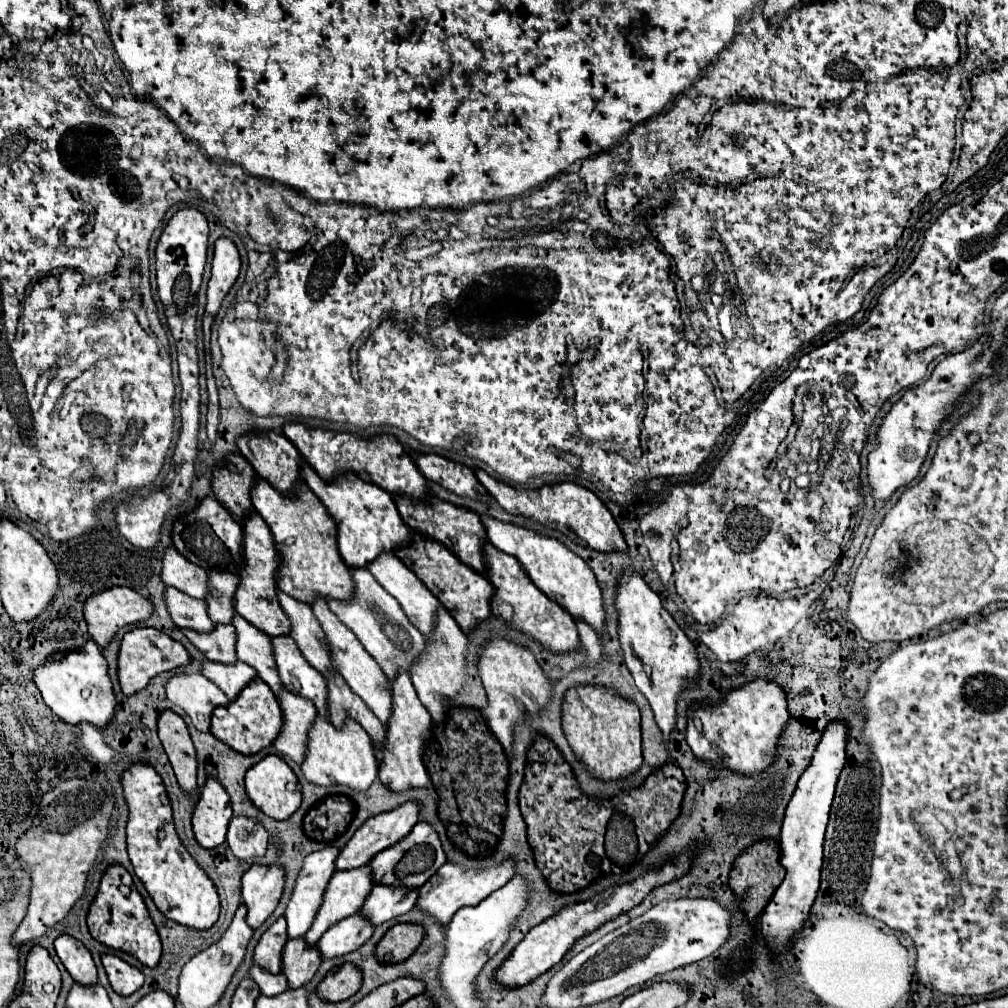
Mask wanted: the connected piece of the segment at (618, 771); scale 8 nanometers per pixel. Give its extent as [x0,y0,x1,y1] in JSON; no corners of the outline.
[562,686,642,782]

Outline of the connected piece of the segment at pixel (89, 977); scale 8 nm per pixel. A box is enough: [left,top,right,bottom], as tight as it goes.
[54,934,96,986]

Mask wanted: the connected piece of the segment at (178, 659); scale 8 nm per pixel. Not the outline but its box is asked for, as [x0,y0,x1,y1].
[118,628,192,696]

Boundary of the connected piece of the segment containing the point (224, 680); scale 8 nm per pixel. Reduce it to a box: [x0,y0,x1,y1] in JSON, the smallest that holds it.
[202,660,256,700]

